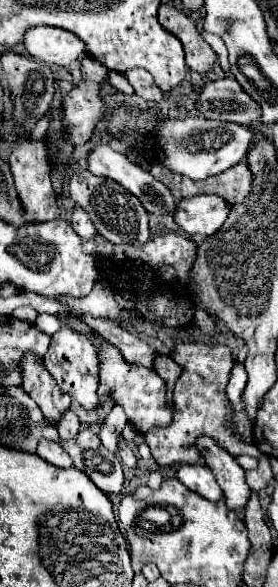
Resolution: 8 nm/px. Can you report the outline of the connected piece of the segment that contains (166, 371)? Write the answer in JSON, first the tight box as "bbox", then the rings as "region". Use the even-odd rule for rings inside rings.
{"bbox":[154,354,182,386],"region":[[[160,354],[154,360],[154,370],[162,376],[162,380],[166,382],[166,386],[174,386],[176,380],[180,378],[180,374],[182,374],[182,366],[178,366],[172,358],[166,358],[164,354]]]}

